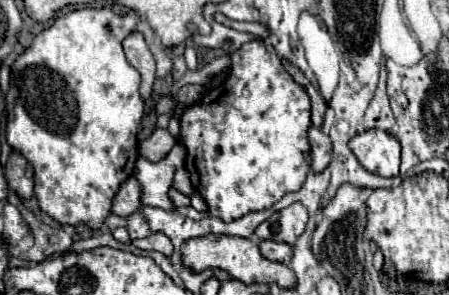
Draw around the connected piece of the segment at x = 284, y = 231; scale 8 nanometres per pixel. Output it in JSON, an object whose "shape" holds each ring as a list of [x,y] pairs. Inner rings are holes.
{"shape":[[[294,202],[288,208],[274,212],[268,220],[264,220],[256,230],[256,236],[260,240],[294,244],[304,234],[306,222],[308,222],[308,210],[300,202]]]}

